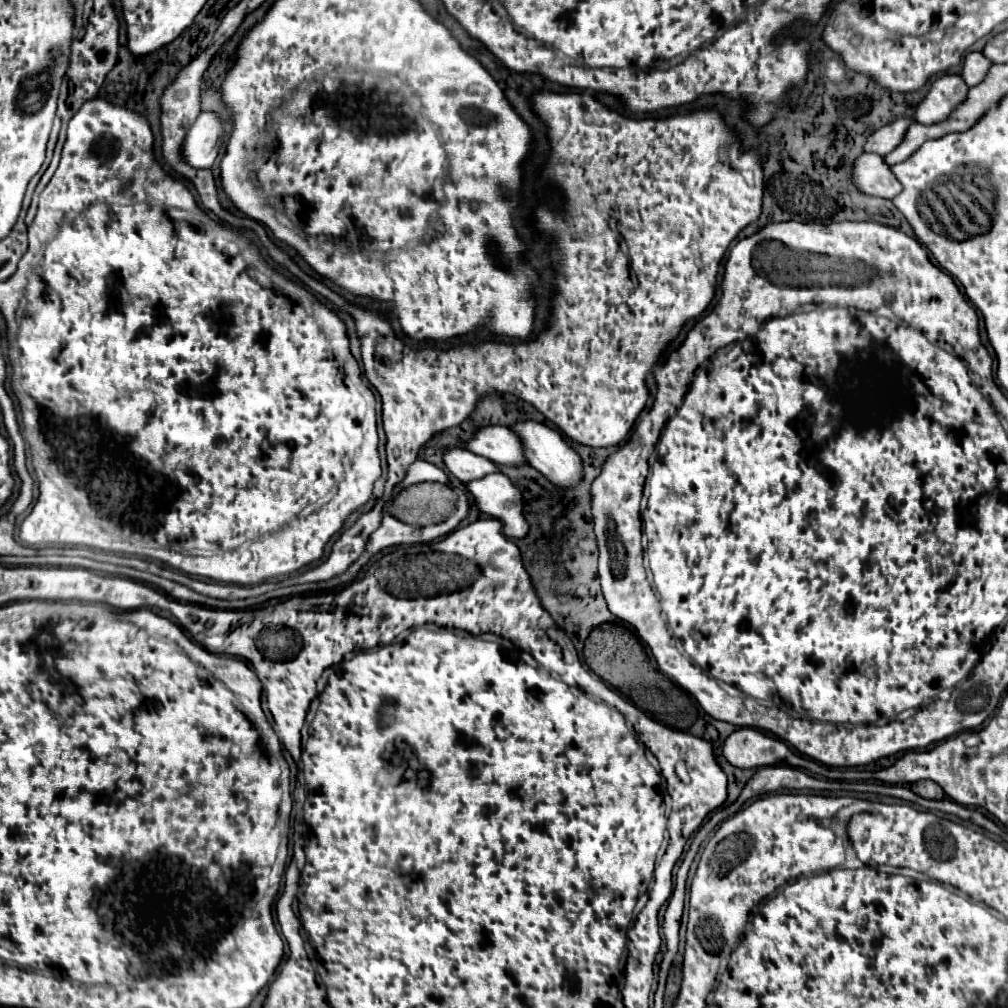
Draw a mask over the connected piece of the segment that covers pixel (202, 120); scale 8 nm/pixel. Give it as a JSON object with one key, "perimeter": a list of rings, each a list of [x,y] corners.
{"perimeter":[[[200,113],[182,143],[182,159],[194,169],[210,169],[222,143],[222,121],[216,113]]]}

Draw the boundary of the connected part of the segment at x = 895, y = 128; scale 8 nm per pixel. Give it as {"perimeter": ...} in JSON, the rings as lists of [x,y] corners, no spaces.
{"perimeter":[[[896,119],[894,123],[884,125],[882,129],[874,131],[874,133],[868,137],[868,141],[866,141],[866,145],[864,145],[864,151],[866,151],[866,153],[880,153],[882,157],[888,155],[888,153],[902,141],[902,137],[904,137],[910,121],[912,121],[912,119]]]}

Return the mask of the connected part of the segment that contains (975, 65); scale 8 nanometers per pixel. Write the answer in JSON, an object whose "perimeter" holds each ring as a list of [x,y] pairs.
{"perimeter":[[[968,53],[968,55],[964,57],[962,79],[966,81],[968,87],[974,87],[974,85],[978,85],[980,81],[984,81],[990,65],[992,65],[992,63],[990,63],[982,53]]]}

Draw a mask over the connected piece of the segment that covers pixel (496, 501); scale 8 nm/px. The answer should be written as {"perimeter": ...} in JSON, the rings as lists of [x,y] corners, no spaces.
{"perimeter":[[[490,473],[466,483],[478,511],[500,519],[506,537],[526,537],[528,523],[522,515],[522,495],[504,473]]]}

